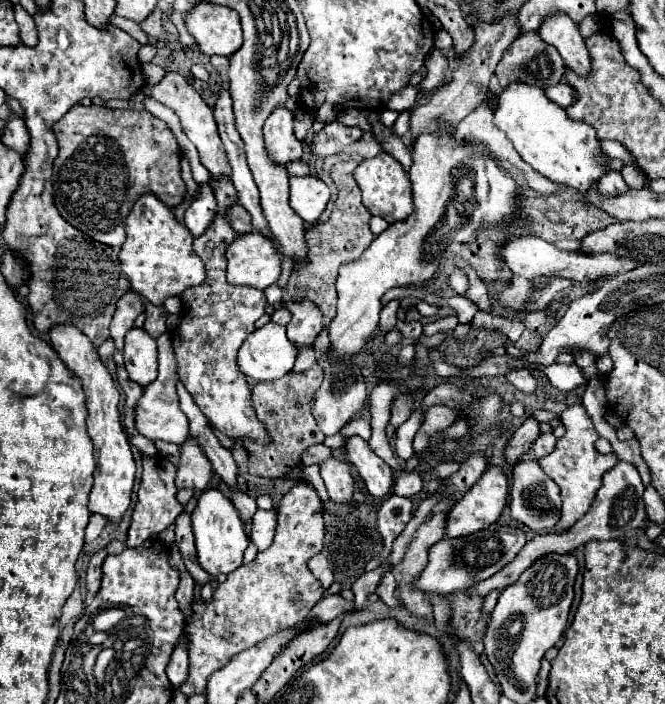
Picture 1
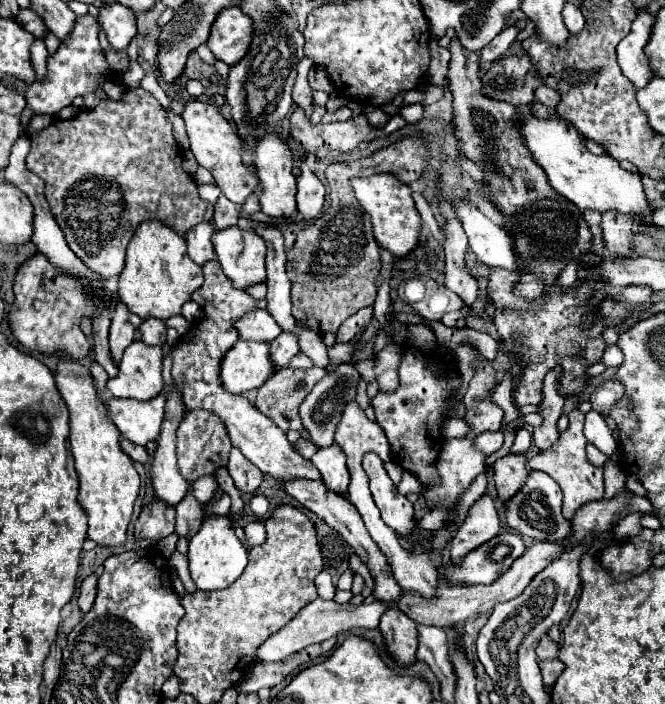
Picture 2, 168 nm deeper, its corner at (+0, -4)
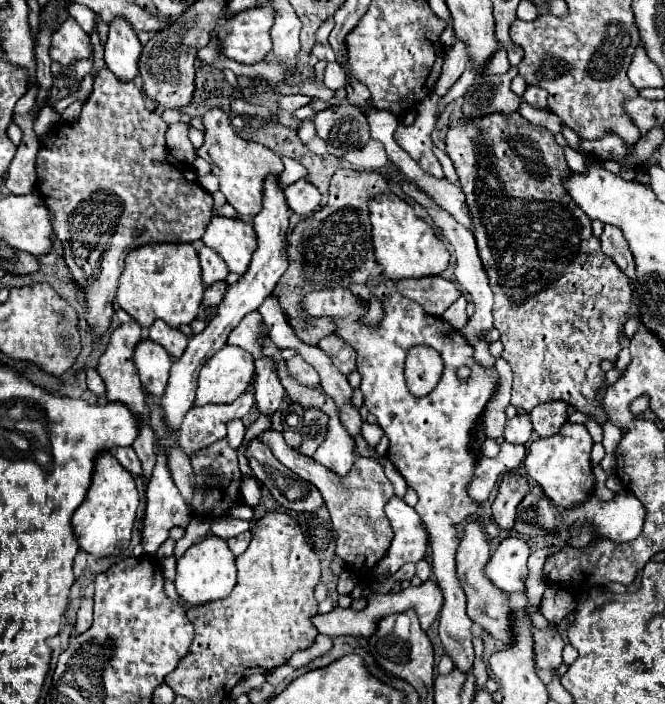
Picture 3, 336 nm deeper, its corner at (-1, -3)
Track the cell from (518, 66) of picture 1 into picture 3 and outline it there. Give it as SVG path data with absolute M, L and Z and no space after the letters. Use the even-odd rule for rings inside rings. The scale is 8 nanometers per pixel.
M512 67L506 75L476 77L476 81L464 93L462 117L466 121L480 119L492 113L514 113L520 107L520 97L510 91L510 81L516 77Z

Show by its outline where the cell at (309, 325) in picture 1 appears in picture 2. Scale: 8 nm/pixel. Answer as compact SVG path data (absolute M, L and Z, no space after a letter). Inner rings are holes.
M281 332L271 344L271 360L273 360L273 364L277 368L285 368L295 354L299 354L297 336L293 336L291 332Z

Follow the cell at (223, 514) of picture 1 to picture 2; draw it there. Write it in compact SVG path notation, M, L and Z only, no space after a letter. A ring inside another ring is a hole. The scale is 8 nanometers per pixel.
M229 514L205 516L199 532L189 540L187 558L189 558L191 578L199 590L221 590L233 584L241 576L243 568L247 566L247 550L241 546L235 534L233 518Z

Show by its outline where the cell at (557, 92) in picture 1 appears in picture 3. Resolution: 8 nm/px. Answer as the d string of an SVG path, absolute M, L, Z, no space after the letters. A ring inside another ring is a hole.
M528 85L526 93L522 95L522 99L524 99L528 105L538 107L538 109L544 109L544 107L546 107L546 97L548 97L548 93L546 93L544 89L536 87L536 85Z

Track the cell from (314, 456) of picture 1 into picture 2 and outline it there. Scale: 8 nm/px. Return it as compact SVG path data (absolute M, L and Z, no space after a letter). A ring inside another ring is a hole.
M301 438L297 444L295 444L295 450L303 456L303 458L311 458L319 448L313 444L313 442L309 442L309 440L305 440L305 438Z

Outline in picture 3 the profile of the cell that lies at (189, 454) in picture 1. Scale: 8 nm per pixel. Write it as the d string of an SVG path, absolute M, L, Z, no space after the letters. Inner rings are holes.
M254 391L242 393L234 403L228 405L204 405L192 407L180 425L180 447L186 455L196 453L200 447L208 447L218 439L226 437L226 423L254 407Z

